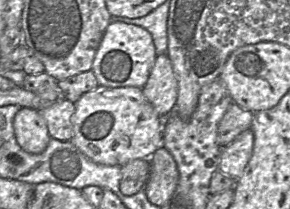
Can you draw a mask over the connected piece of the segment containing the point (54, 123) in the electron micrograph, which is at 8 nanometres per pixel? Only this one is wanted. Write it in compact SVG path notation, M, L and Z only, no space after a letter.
M62 99L38 111L44 117L51 137L61 141L72 139L72 116L75 112L75 103Z

